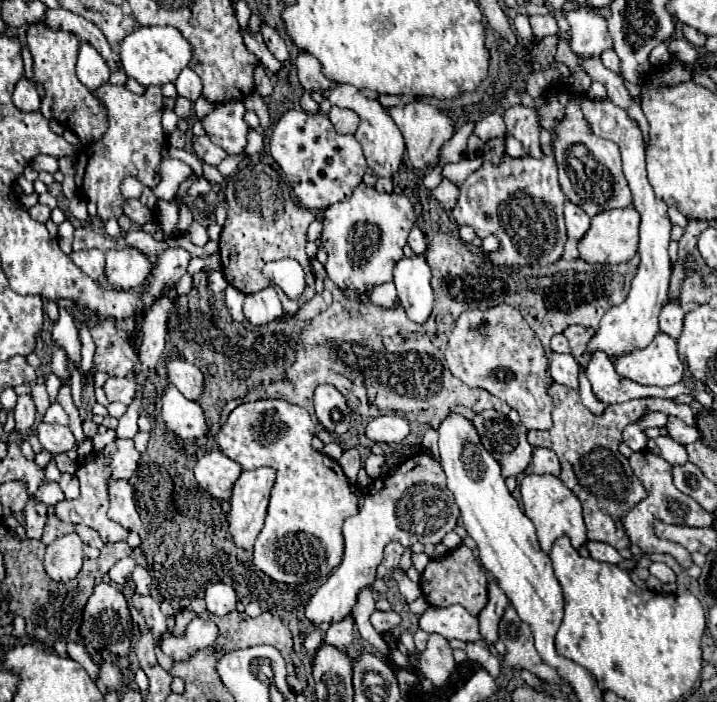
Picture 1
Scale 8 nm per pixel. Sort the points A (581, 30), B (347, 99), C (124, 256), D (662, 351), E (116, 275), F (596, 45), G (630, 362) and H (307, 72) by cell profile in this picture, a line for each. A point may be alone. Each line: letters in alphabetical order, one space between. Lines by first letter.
A F
B
C E
D G
H

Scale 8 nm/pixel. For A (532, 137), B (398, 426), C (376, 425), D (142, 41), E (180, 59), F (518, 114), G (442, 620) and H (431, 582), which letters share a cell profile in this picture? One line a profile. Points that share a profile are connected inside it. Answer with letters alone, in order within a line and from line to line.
A F
B C
D E
G
H

